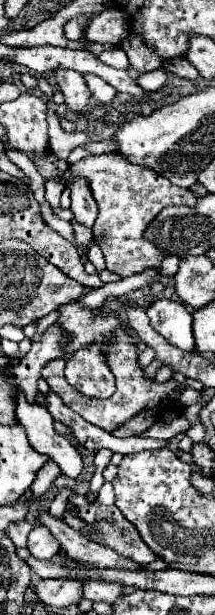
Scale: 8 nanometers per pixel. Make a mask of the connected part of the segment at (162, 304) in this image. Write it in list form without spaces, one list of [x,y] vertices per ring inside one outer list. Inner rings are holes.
[[[165,297],[157,299],[147,307],[147,317],[151,319],[153,329],[161,333],[161,337],[165,337],[169,345],[181,351],[195,351],[191,315],[181,301]]]

